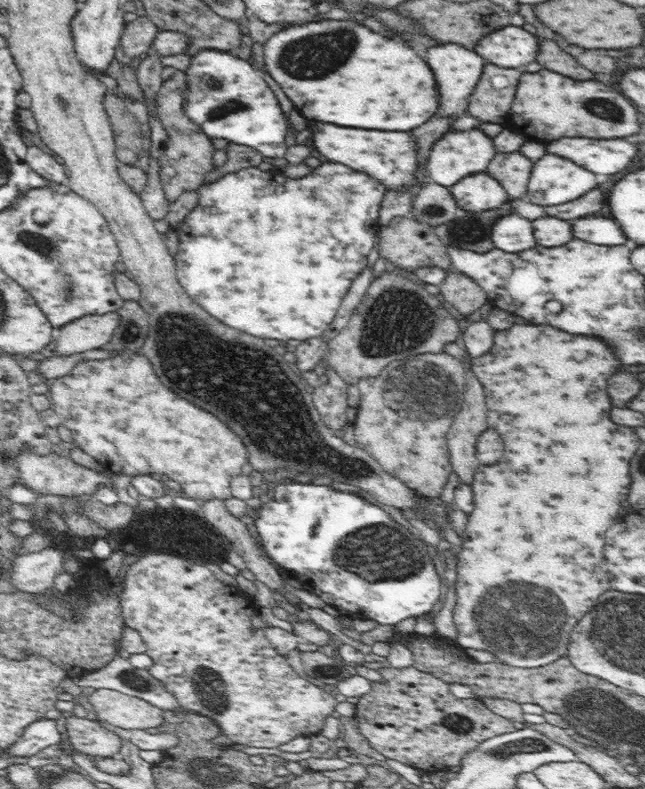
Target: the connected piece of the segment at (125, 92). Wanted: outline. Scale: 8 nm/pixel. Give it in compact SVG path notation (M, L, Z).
M114 58L112 64L103 74L105 77L112 76L116 80L117 86L113 88L112 93L116 94L120 99L124 101L126 98L131 98L143 102L144 93L142 93L142 88L138 85L138 79L136 79L137 68L133 68L129 63L128 60L118 62Z

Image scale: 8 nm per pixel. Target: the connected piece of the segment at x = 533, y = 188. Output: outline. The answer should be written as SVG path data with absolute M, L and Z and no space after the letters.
M546 154L532 166L524 199L540 206L556 206L577 200L596 184L592 172L560 156Z

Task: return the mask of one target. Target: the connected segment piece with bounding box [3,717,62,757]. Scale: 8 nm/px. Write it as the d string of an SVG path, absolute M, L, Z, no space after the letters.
M42 717L29 724L22 733L22 736L8 748L8 752L4 752L3 756L34 756L38 751L59 744L61 742L60 732L56 727L54 719Z

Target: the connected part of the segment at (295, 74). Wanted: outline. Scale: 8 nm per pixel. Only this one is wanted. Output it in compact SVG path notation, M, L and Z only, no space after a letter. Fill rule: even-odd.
M333 19L296 24L276 32L263 46L268 74L308 120L404 132L438 112L438 88L430 66L412 48L360 24Z

